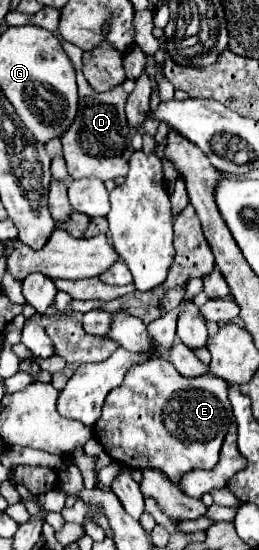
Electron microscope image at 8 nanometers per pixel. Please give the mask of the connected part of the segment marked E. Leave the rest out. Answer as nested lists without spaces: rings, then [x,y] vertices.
[[[163,358],[147,360],[143,364],[135,364],[127,370],[125,380],[119,388],[113,388],[103,406],[103,414],[99,418],[99,426],[95,424],[95,436],[103,444],[105,452],[119,464],[145,470],[155,468],[165,472],[173,482],[177,482],[183,474],[197,468],[213,468],[219,460],[219,450],[227,428],[231,424],[233,412],[231,402],[227,398],[227,382],[217,376],[199,376],[199,378],[185,378],[181,376],[171,362]]]

